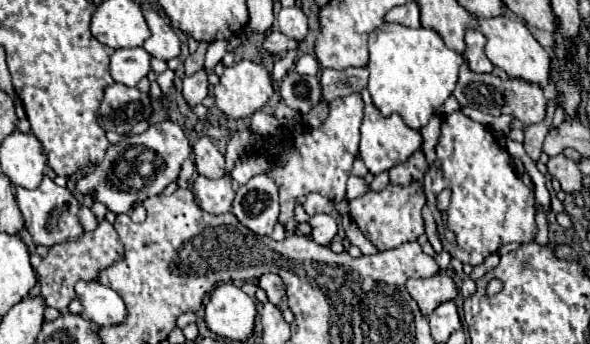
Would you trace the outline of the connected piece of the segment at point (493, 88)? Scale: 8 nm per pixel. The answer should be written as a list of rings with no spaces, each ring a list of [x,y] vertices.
[[[466,61],[460,67],[460,79],[458,79],[452,95],[464,107],[474,107],[474,109],[480,109],[480,111],[490,113],[490,115],[510,113],[516,119],[520,119],[524,125],[540,123],[546,115],[546,97],[544,97],[544,91],[538,85],[528,85],[526,81],[520,81],[520,79],[504,81],[504,79],[492,75],[492,73],[474,73],[466,65]]]

